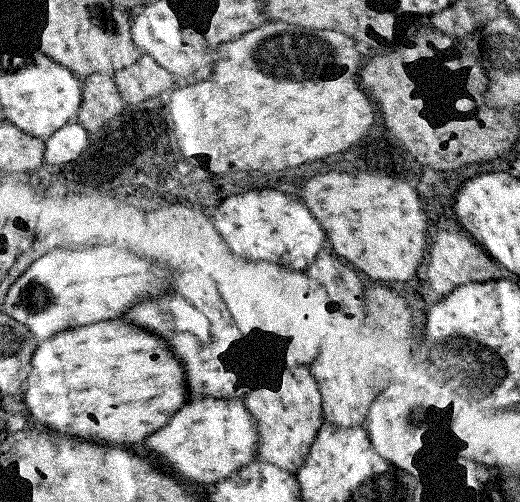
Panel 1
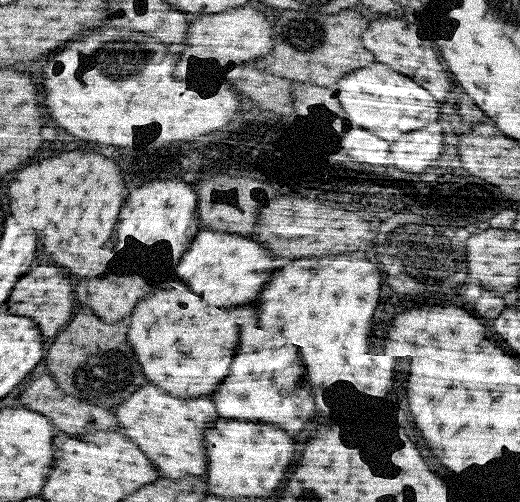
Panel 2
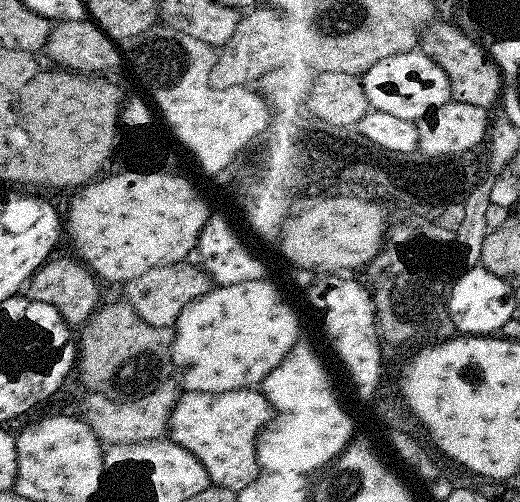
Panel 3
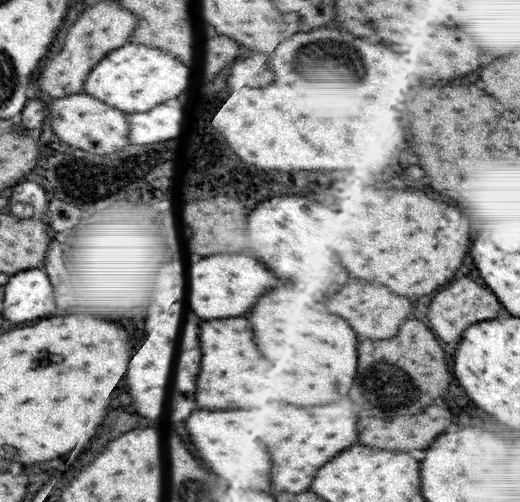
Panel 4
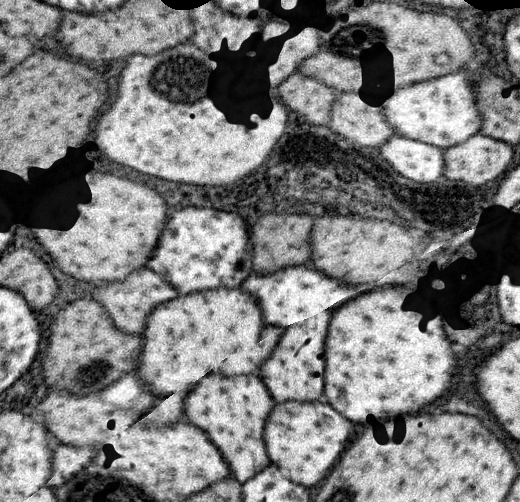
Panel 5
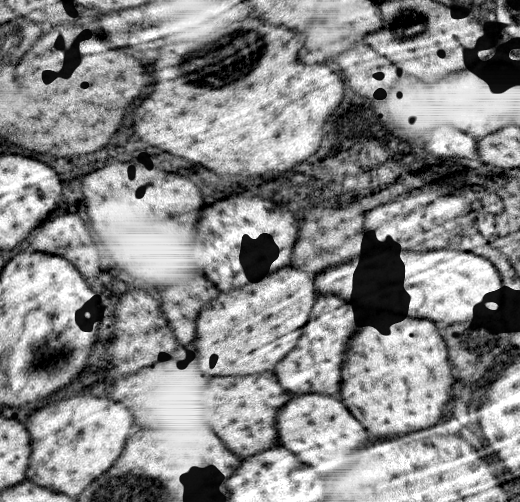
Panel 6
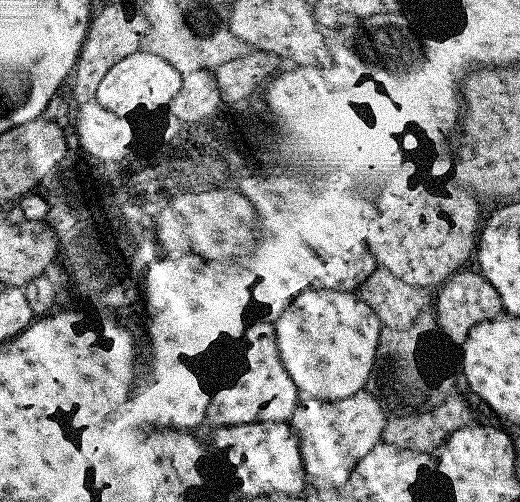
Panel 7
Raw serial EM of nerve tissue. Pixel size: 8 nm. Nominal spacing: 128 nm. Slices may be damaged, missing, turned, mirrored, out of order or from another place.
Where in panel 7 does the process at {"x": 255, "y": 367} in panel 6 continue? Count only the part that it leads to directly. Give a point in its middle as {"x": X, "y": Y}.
{"x": 333, "y": 343}

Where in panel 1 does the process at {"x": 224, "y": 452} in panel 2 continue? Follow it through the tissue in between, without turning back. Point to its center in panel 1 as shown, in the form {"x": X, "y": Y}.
{"x": 213, "y": 437}

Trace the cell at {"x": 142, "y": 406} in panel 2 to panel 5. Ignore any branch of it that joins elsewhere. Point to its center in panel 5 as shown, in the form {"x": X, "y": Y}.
{"x": 233, "y": 415}

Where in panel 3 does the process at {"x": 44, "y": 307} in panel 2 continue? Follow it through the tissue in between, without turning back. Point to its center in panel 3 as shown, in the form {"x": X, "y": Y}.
{"x": 60, "y": 282}

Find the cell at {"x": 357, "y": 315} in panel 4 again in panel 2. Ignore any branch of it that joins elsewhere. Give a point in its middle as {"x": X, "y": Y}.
{"x": 110, "y": 301}

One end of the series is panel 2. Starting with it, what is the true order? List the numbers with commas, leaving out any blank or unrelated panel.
2, 7, 4, 3, 5, 6, 1

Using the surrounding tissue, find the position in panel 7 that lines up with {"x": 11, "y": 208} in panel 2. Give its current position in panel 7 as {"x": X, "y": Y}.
{"x": 484, "y": 229}

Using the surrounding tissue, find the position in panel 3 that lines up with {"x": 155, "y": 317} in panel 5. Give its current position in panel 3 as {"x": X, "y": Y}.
{"x": 199, "y": 309}

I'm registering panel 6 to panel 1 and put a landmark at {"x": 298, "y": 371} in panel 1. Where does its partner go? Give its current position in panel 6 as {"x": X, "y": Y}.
{"x": 240, "y": 378}

